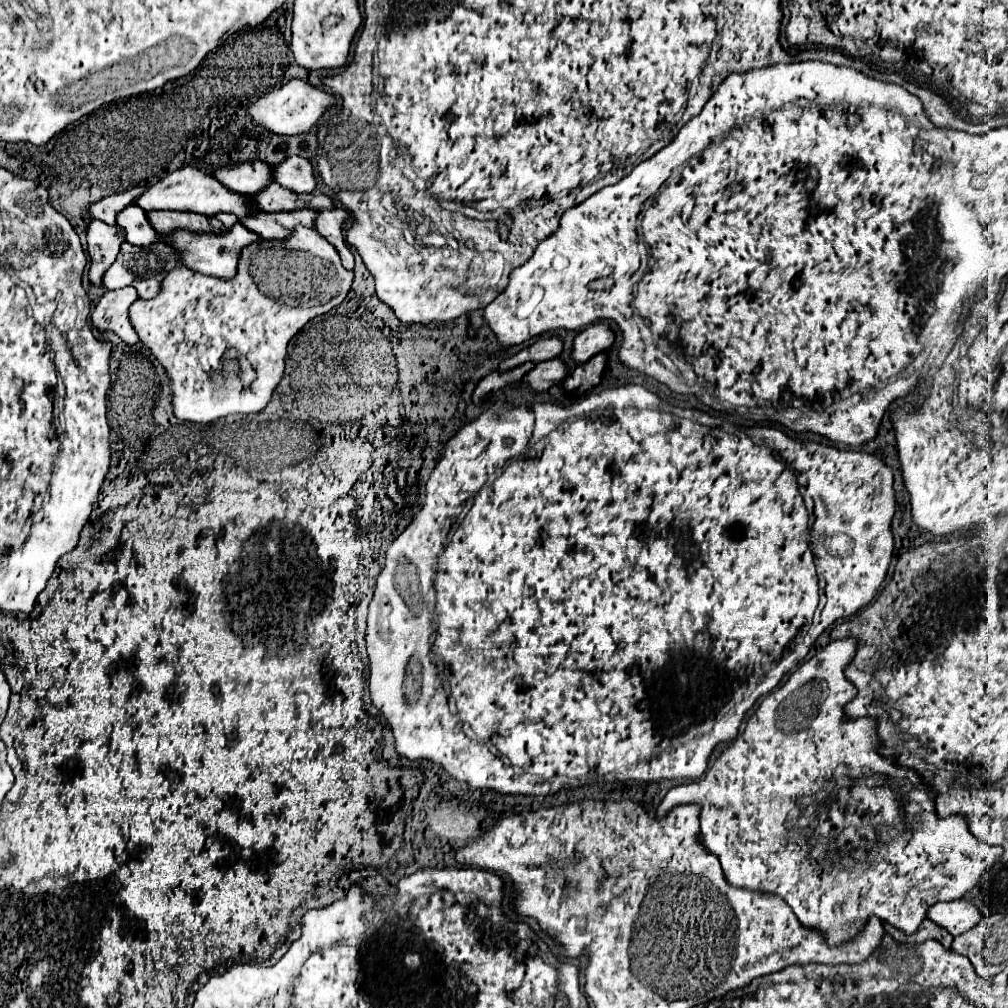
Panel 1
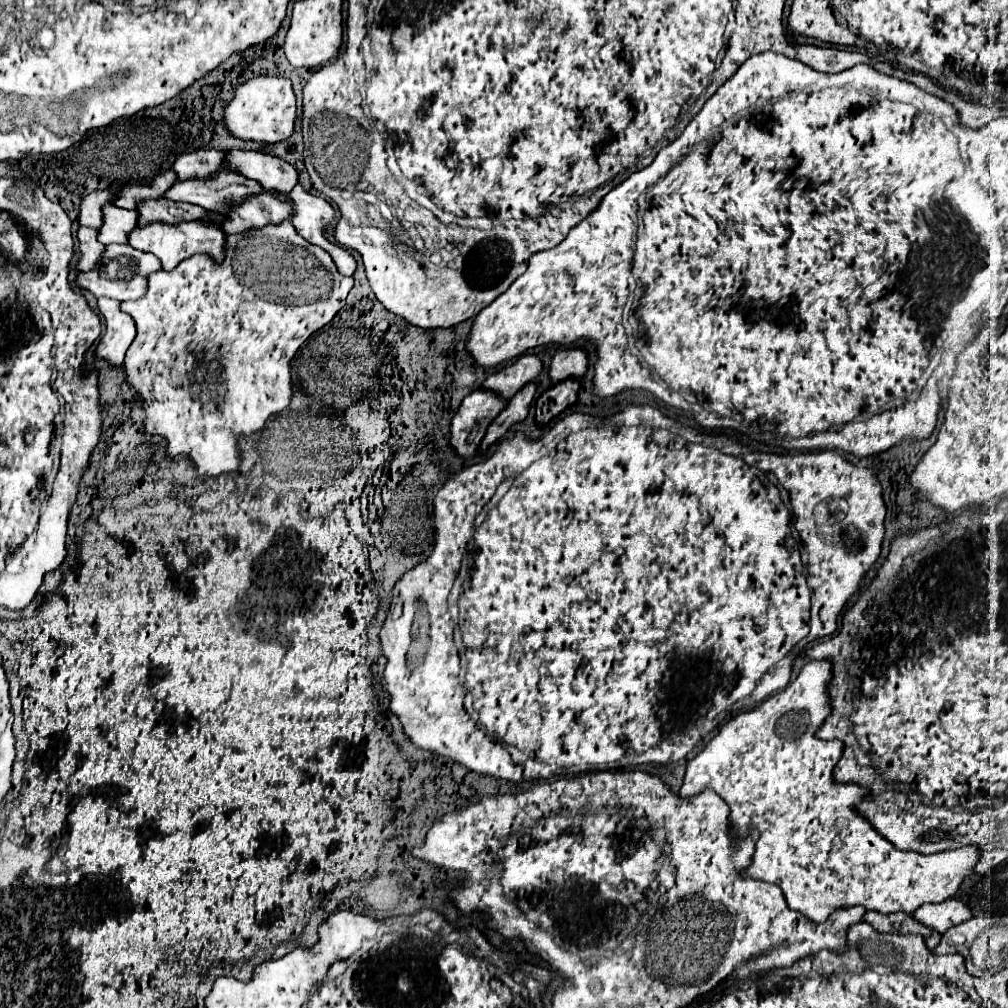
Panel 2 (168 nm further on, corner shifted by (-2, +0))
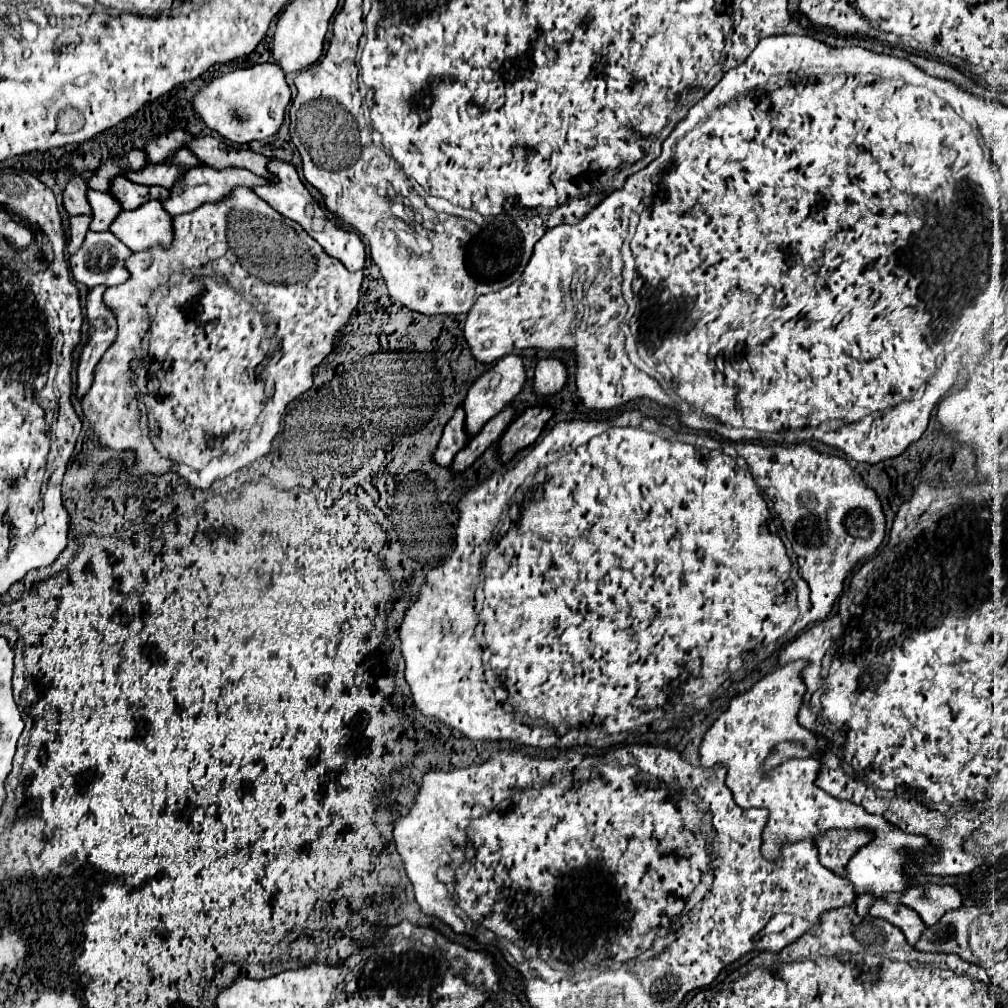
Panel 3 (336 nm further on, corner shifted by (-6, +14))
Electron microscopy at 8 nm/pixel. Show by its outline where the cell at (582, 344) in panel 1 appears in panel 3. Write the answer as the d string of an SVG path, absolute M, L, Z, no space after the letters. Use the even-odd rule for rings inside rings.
M546 357L538 361L534 373L534 389L538 395L548 397L552 393L558 393L566 381L568 381L568 369L562 359Z

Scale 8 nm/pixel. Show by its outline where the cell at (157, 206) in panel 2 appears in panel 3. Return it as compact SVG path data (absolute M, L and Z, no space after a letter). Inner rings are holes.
M124 175L116 181L112 181L112 195L122 203L124 209L132 211L138 209L142 203L150 199L160 199L166 201L170 197L170 191L164 187L148 187L148 185L138 185Z

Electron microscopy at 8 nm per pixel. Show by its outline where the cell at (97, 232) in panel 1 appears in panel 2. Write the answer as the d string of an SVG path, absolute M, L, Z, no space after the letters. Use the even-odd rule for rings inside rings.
M90 227L78 229L78 241L80 241L80 259L76 265L78 271L90 271L100 261L104 245L96 239L96 235L98 235L96 229L90 229Z

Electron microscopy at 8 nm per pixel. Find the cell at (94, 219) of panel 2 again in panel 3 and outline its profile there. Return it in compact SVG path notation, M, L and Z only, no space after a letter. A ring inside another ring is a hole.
M86 171L74 177L64 189L64 207L70 215L90 215L92 207L88 203L88 181L92 173Z

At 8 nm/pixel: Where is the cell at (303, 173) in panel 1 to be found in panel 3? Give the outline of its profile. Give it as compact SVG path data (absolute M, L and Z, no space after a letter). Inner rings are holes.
M212 135L208 137L196 137L192 143L188 143L188 149L196 153L204 161L204 165L212 165L216 169L226 169L226 167L244 167L264 179L276 177L268 171L268 163L272 161L270 157L256 153L252 149L234 149L228 147L222 139L216 139Z

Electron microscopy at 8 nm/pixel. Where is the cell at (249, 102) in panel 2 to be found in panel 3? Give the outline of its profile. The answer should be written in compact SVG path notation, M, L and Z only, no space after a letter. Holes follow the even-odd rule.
M262 63L248 69L230 71L214 81L210 81L196 97L196 115L222 137L232 143L250 143L252 139L266 139L284 123L284 113L290 103L290 85L286 83L284 71L276 63Z

